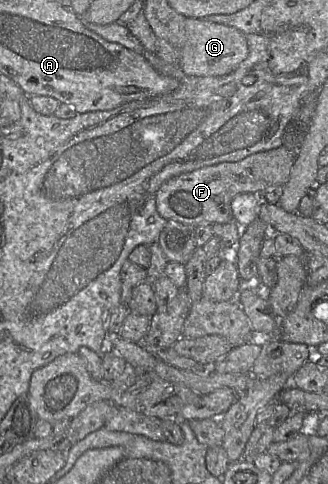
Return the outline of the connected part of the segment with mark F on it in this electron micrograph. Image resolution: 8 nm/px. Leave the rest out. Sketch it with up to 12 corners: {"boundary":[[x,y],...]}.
{"boundary":[[282,145],[181,174],[155,196],[167,221],[230,223],[233,198],[284,185]]}

